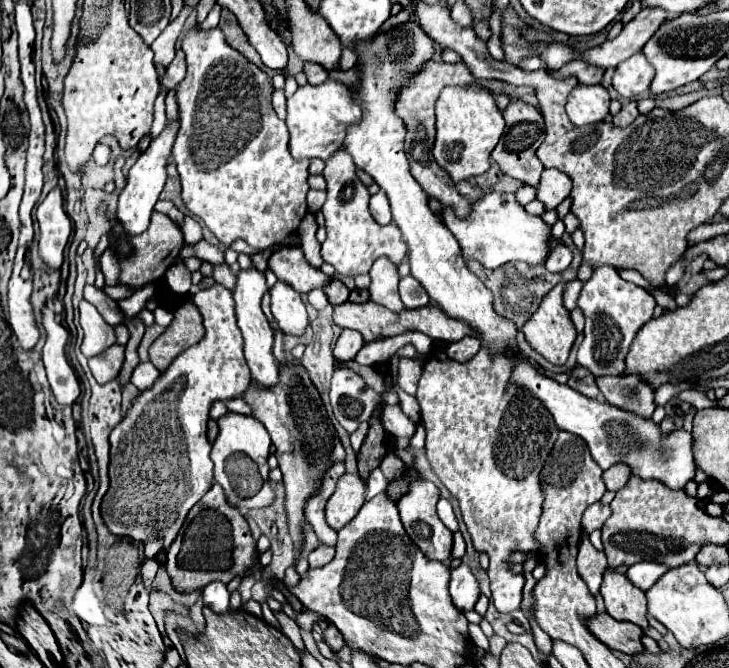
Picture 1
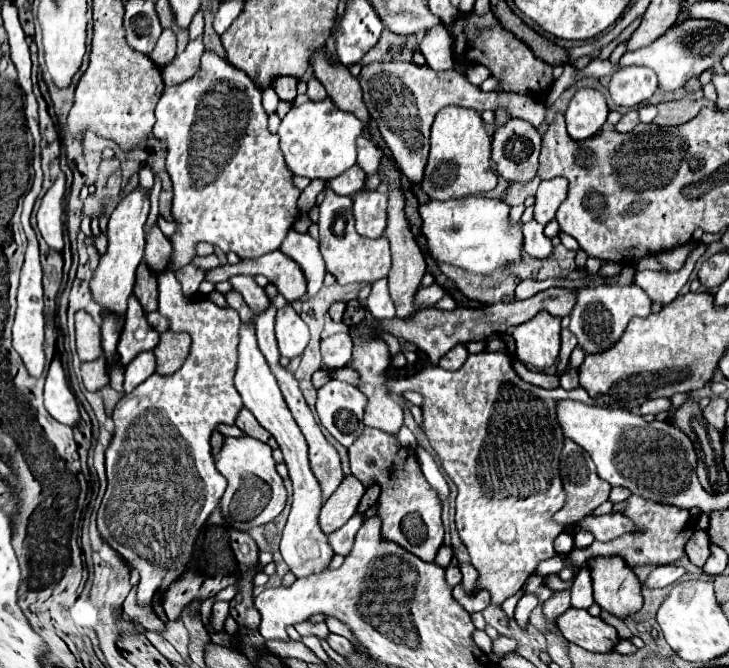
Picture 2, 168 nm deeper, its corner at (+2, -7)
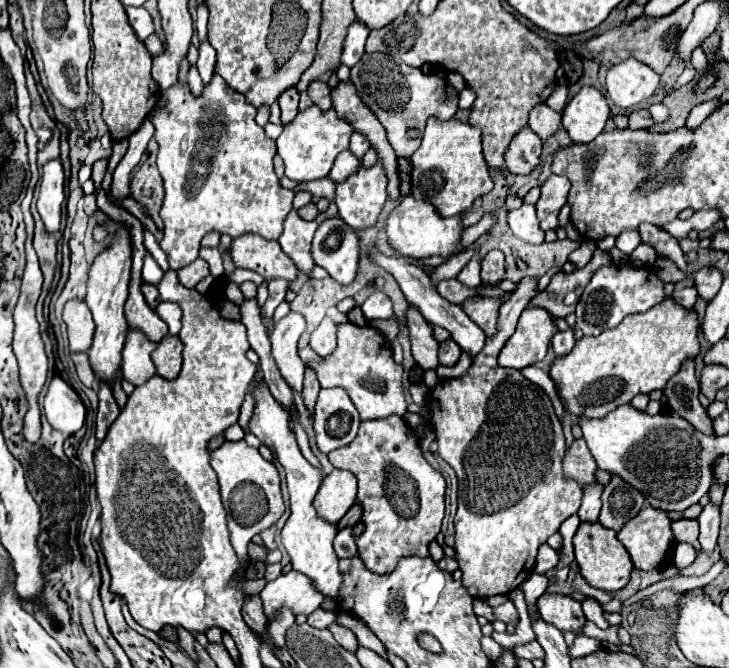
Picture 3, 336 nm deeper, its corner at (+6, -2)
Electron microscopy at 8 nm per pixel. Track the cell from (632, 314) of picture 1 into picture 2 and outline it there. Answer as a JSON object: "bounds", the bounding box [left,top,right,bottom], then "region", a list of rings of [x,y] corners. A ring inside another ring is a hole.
{"bounds":[570,286,652,354],"region":[[[596,286],[582,288],[578,292],[578,302],[570,314],[570,332],[576,334],[578,344],[586,354],[596,354],[614,346],[614,342],[624,334],[628,322],[634,316],[648,316],[652,312],[652,300],[640,286]]]}

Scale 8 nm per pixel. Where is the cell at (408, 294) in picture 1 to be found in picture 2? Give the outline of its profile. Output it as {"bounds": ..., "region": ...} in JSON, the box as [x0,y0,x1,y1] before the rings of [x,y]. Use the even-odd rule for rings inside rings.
{"bounds":[414,284,446,308],"region":[[[434,284],[434,286],[430,286],[430,288],[420,286],[414,300],[416,300],[416,306],[422,308],[424,304],[436,304],[438,300],[442,300],[444,294],[446,294],[446,290],[444,290],[442,286],[438,286],[438,284]]]}

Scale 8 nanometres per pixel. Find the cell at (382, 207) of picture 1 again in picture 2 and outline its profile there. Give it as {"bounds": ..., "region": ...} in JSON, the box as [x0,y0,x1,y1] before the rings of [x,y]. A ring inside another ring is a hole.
{"bounds":[352,190,386,238],"region":[[[360,190],[352,196],[354,220],[360,236],[380,238],[386,228],[386,192],[384,190]]]}

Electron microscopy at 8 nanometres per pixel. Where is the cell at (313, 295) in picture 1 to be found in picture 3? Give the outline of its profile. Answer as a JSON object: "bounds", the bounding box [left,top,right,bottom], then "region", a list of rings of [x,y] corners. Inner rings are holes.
{"bounds":[280,211,316,277],"region":[[[296,211],[288,213],[284,221],[284,231],[280,235],[280,247],[282,251],[296,263],[298,271],[306,277],[312,275],[312,269],[316,267],[312,259],[312,237],[316,231],[316,221],[304,221],[298,217]]]}

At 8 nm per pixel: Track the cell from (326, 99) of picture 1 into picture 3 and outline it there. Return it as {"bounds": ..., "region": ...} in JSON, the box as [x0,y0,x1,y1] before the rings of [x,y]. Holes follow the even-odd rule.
{"bounds":[276,105,354,181],"region":[[[312,105],[300,111],[288,125],[282,125],[284,131],[276,139],[278,155],[286,165],[286,177],[294,181],[314,181],[328,175],[332,169],[334,159],[348,149],[350,137],[354,133],[352,125],[336,115],[334,109],[322,111],[320,107]]]}

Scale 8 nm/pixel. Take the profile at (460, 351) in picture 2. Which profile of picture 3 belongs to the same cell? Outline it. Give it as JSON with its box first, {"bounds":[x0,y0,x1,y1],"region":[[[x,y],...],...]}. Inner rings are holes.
{"bounds":[438,339,462,367],"region":[[[448,339],[448,341],[440,343],[440,351],[438,351],[440,365],[448,365],[448,367],[456,365],[456,361],[460,359],[460,353],[462,353],[462,349],[460,349],[460,345],[456,341]]]}

